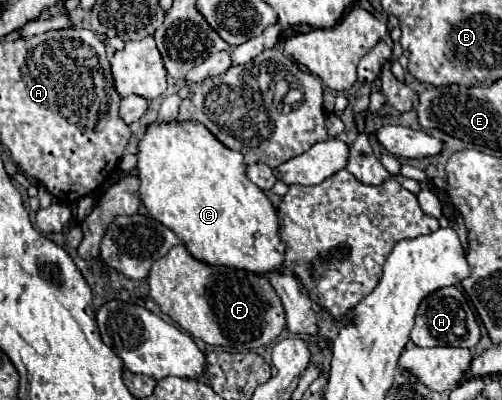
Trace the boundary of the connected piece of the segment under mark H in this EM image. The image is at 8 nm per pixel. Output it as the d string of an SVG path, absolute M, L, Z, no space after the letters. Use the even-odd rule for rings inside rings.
M444 287L428 295L416 313L416 325L410 339L418 347L466 347L474 349L480 341L480 325L458 287Z

